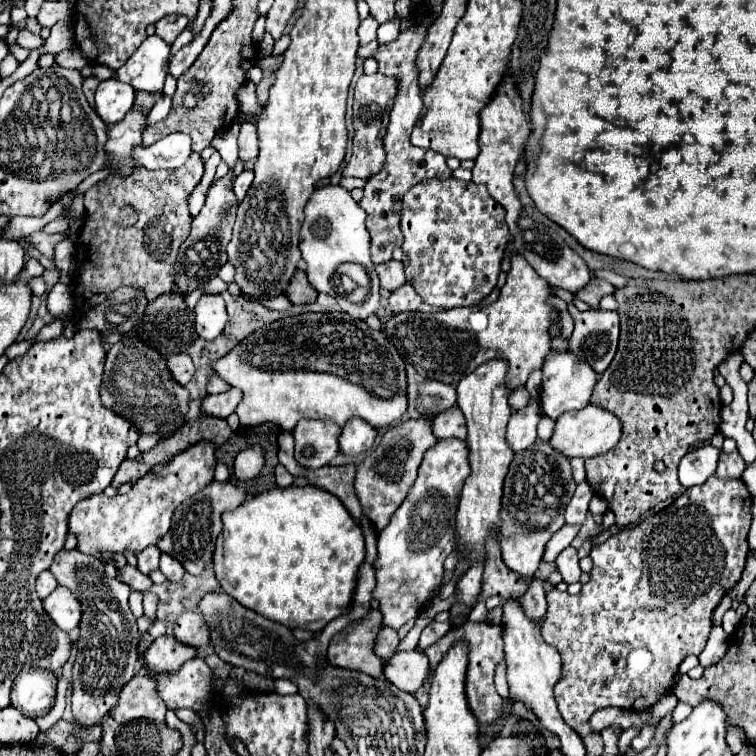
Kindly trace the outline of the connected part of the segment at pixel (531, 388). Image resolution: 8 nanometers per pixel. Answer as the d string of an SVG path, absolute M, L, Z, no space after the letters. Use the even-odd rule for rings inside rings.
M533 371L525 383L525 389L529 391L529 403L527 407L515 411L507 425L507 441L513 447L513 451L523 451L525 447L531 447L537 439L537 423L541 421L541 405L539 405L539 387L541 385L541 371Z

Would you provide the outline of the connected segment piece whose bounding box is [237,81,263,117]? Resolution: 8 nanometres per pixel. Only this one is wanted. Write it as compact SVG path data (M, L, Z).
M251 81L245 83L245 87L241 89L241 93L237 93L237 99L241 103L241 111L247 113L247 115L253 115L257 117L263 107L259 107L259 101L257 101L257 93L255 93L255 85Z

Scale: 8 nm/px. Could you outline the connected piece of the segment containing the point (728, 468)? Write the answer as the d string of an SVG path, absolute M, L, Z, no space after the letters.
M737 451L731 453L731 455L721 453L719 467L717 467L717 477L721 477L721 479L739 479L743 469L745 469L745 461L741 459L741 455Z

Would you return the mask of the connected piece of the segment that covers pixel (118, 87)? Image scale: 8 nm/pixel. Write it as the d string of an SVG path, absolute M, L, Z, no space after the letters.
M115 77L101 81L95 91L95 109L107 125L121 121L131 111L133 101L135 89Z

